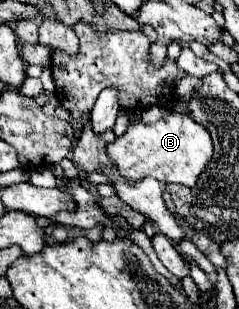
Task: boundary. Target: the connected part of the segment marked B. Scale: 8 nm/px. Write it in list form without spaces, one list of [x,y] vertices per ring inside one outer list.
[[[168,112],[154,124],[134,120],[126,132],[106,146],[108,156],[120,174],[128,180],[140,180],[152,176],[160,182],[176,182],[184,186],[196,186],[196,180],[208,160],[212,158],[212,138],[204,126],[194,122],[188,114]]]

